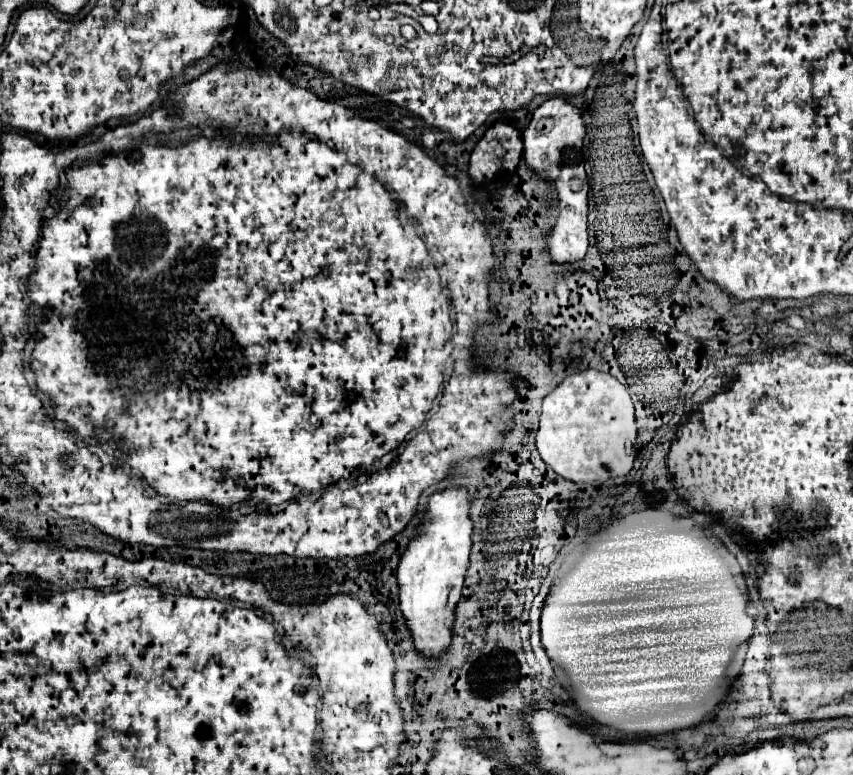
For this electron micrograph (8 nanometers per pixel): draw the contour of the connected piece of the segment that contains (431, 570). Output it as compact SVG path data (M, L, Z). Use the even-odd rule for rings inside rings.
M447 488L437 492L427 502L427 520L415 540L409 542L399 568L399 608L411 632L415 650L425 658L441 658L453 636L455 606L461 598L463 578L469 568L471 532L469 518L471 494L465 488Z

